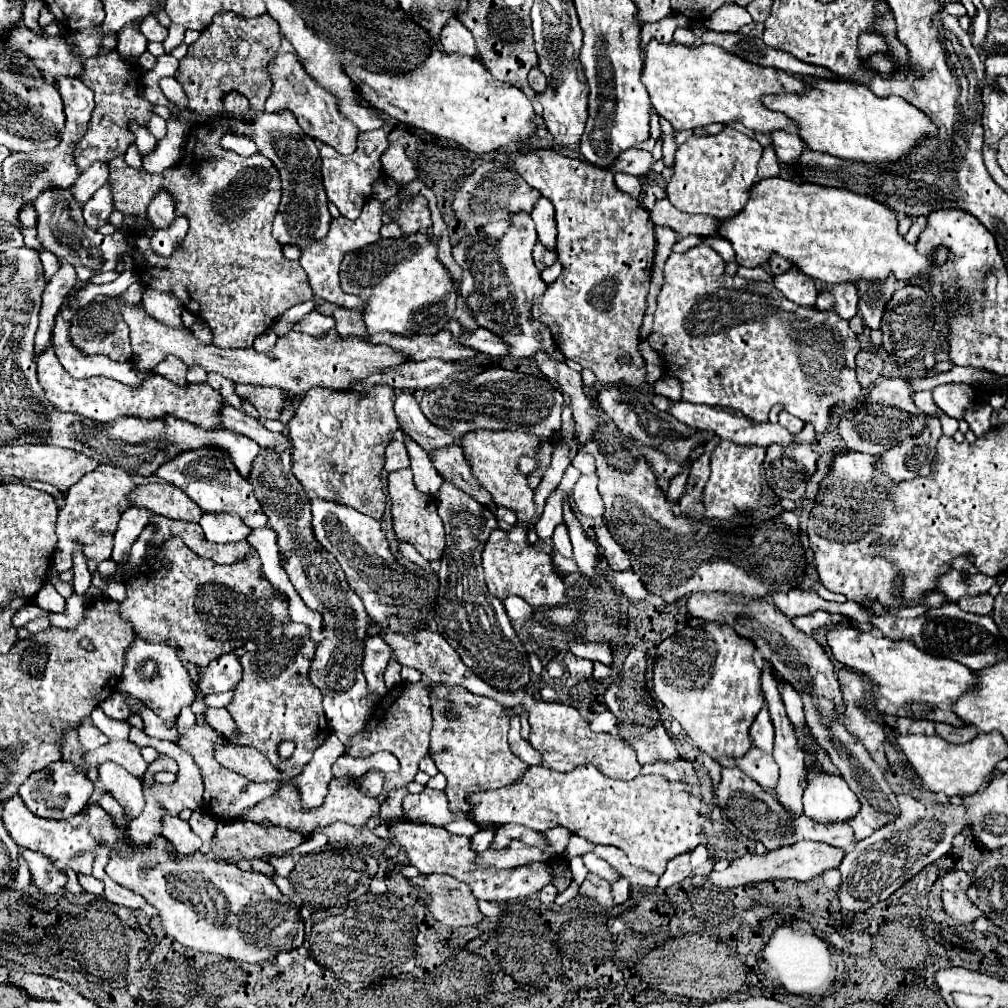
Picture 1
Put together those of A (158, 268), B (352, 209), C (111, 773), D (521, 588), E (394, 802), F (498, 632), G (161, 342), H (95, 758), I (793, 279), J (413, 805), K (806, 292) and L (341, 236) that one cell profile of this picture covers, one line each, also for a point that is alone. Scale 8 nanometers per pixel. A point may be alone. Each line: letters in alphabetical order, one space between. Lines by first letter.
A
B
C
D
E
F
G
H
I K
J
L

